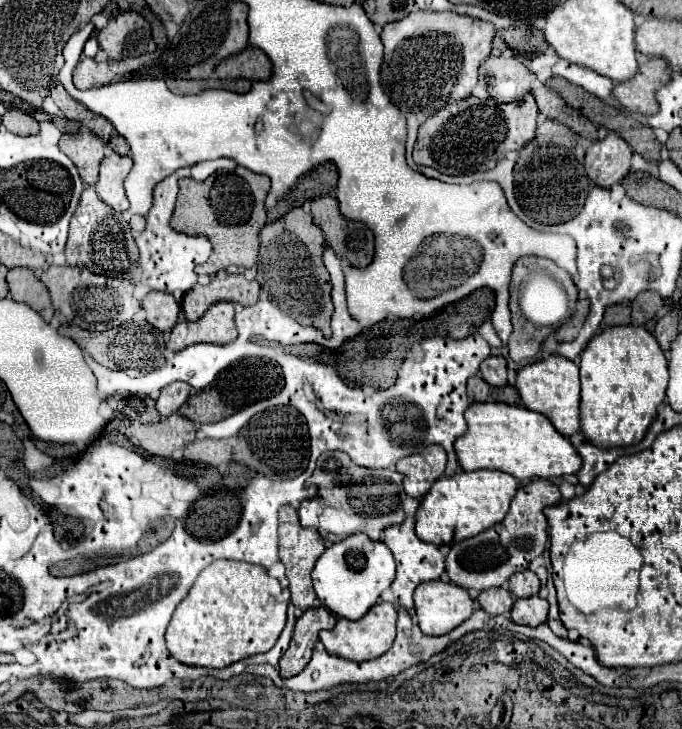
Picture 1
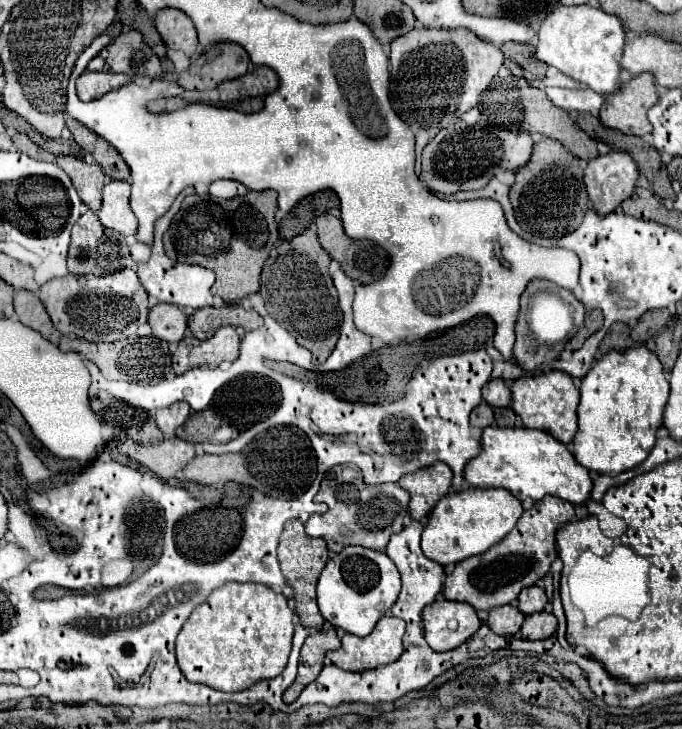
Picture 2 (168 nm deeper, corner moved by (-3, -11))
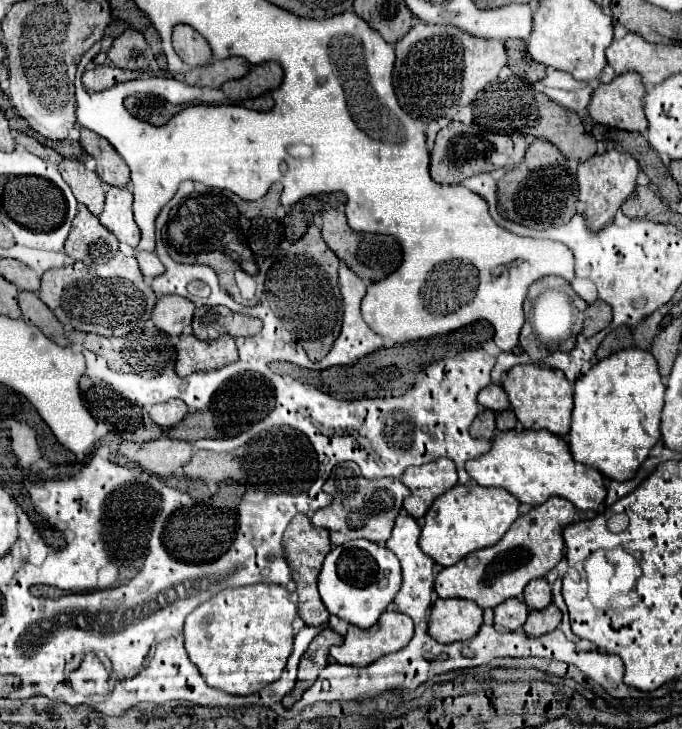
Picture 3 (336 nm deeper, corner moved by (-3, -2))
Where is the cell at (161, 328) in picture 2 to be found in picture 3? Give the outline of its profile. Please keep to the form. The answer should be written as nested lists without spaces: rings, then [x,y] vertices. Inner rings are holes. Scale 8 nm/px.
[[[161,296],[153,308],[153,324],[169,336],[181,336],[183,328],[191,324],[195,304],[183,296]]]

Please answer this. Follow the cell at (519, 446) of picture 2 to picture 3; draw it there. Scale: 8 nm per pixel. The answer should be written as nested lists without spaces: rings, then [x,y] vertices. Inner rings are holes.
[[[547,430],[499,432],[491,452],[469,460],[467,472],[479,486],[505,488],[519,502],[531,506],[539,506],[551,496],[561,496],[579,510],[599,510],[607,498],[603,474],[591,466],[575,462],[567,442]]]

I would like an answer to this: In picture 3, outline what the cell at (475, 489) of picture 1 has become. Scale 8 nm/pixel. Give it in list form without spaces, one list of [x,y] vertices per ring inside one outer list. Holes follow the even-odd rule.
[[[479,484],[453,486],[443,492],[427,510],[419,538],[419,548],[441,566],[451,566],[467,554],[487,548],[503,538],[519,516],[519,502],[503,488],[483,488]]]

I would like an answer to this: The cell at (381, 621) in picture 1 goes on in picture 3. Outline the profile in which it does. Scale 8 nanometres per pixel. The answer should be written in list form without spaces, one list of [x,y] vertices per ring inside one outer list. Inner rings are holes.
[[[383,612],[379,622],[367,630],[349,626],[345,642],[341,646],[331,646],[331,658],[335,662],[347,664],[347,666],[367,666],[385,654],[405,648],[407,642],[411,640],[411,636],[413,636],[413,620],[409,616],[405,616],[401,612]]]

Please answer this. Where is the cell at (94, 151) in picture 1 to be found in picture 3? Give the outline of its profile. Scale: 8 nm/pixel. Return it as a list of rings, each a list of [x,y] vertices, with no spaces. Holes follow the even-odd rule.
[[[63,160],[59,164],[59,170],[63,180],[69,184],[71,192],[75,194],[77,202],[85,204],[95,216],[99,216],[103,210],[105,190],[97,172],[87,170],[85,164],[79,160]]]

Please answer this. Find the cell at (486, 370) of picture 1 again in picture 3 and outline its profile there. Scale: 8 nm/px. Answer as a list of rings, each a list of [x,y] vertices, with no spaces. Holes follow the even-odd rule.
[[[487,386],[479,392],[477,396],[477,402],[485,408],[485,410],[491,410],[491,412],[501,412],[501,410],[507,410],[509,408],[509,398],[507,394],[503,392],[501,386]]]

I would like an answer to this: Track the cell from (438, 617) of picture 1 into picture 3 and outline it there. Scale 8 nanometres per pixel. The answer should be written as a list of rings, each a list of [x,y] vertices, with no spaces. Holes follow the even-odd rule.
[[[437,600],[431,608],[429,634],[441,644],[469,640],[483,624],[483,610],[471,600]]]

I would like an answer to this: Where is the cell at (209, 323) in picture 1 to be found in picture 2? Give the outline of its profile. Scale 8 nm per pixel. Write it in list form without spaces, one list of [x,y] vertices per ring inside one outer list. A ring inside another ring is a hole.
[[[219,327],[211,339],[183,339],[173,353],[173,371],[185,373],[201,365],[219,365],[239,357],[239,335],[235,327]]]

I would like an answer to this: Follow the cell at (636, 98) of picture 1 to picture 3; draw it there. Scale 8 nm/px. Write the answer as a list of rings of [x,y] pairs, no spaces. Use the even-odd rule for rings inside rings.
[[[627,72],[615,76],[609,84],[601,84],[589,104],[589,116],[593,122],[627,130],[627,132],[645,132],[647,118],[643,114],[643,96],[645,88],[639,74]]]

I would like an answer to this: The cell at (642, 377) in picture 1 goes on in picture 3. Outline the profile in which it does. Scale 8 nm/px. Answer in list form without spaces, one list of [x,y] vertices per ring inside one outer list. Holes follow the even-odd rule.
[[[629,348],[611,354],[609,358],[591,366],[591,370],[575,382],[575,408],[573,408],[573,422],[569,432],[569,450],[573,458],[581,464],[595,466],[611,480],[631,480],[637,468],[647,460],[651,448],[659,442],[659,416],[663,408],[663,394],[665,386],[661,382],[657,362],[651,352]]]

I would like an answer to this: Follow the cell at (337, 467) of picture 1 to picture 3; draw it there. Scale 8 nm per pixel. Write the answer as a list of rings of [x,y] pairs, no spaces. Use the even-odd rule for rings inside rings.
[[[343,462],[333,468],[329,480],[325,482],[323,490],[333,496],[333,502],[313,516],[313,526],[327,528],[331,534],[331,542],[335,546],[345,544],[355,538],[365,538],[377,544],[385,544],[391,536],[393,522],[403,508],[403,498],[409,496],[409,488],[395,478],[383,480],[367,480],[355,462]]]

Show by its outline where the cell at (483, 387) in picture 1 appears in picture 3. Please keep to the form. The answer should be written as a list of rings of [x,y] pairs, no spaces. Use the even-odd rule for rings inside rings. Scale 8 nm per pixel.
[[[483,410],[477,414],[477,418],[471,424],[471,436],[487,440],[495,436],[495,414],[491,410]]]

